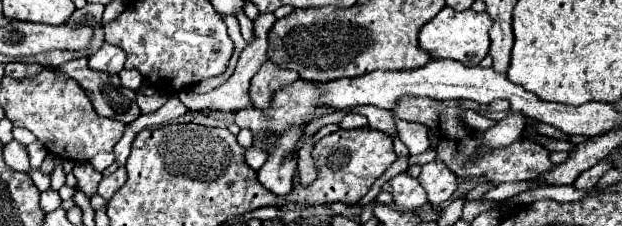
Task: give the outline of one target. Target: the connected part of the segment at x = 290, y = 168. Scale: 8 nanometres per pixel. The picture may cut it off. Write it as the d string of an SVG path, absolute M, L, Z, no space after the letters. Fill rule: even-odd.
M289 129L281 139L277 141L277 149L269 155L267 163L259 169L257 179L265 189L271 193L283 197L289 195L293 189L293 173L297 167L297 155L291 155L291 149L303 135L303 129Z

